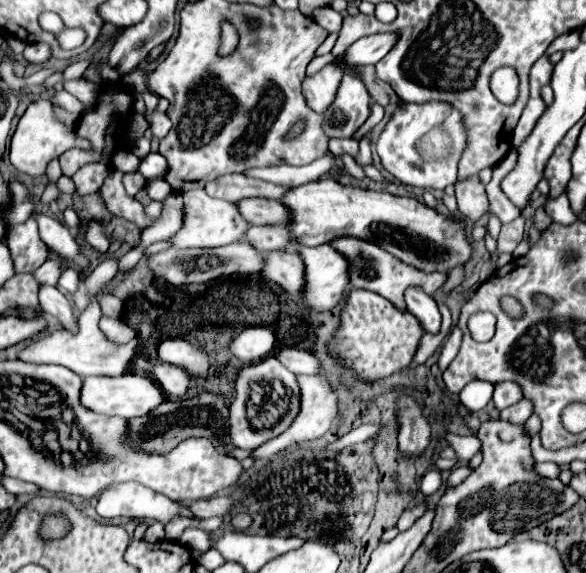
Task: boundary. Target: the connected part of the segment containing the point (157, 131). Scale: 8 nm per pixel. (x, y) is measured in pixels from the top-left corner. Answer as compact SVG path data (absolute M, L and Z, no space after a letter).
M146 90L146 93L142 93L144 101L146 101L146 121L150 123L150 131L154 137L158 139L164 139L168 135L168 131L172 129L172 121L168 119L166 113L160 113L156 111L158 107L158 97L152 95L149 90Z

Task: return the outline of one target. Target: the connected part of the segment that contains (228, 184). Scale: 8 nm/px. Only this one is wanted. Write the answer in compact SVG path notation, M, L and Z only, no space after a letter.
M224 175L206 185L208 195L230 201L230 203L238 203L246 197L282 199L286 195L286 191L290 191L290 189L292 187L288 187L288 185L276 185L276 183L246 177L246 175Z

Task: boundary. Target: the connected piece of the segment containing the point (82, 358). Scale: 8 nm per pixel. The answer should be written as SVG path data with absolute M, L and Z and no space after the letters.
M92 295L90 305L86 307L86 311L80 315L78 319L78 333L72 335L68 331L56 331L36 343L30 343L24 351L20 351L20 359L22 361L30 361L30 363L54 363L54 365L62 365L68 367L70 371L78 373L80 377L90 377L90 375L106 375L106 377L118 377L124 375L132 369L132 361L136 357L136 351L140 347L140 339L134 337L132 341L128 341L126 345L114 343L110 341L98 327L98 321L102 317L100 305L96 301L96 295Z

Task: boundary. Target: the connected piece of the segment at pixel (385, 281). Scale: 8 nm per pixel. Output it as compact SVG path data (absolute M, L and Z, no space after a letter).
M336 239L336 243L330 243L330 245L340 249L340 253L350 263L350 287L380 293L382 297L392 301L398 309L406 309L404 307L404 289L406 287L418 285L418 287L424 287L424 291L428 291L432 295L448 279L448 275L424 275L422 271L416 271L414 267L400 263L400 259L396 259L394 255L388 255L384 249L376 247L374 243L364 243L362 239Z

